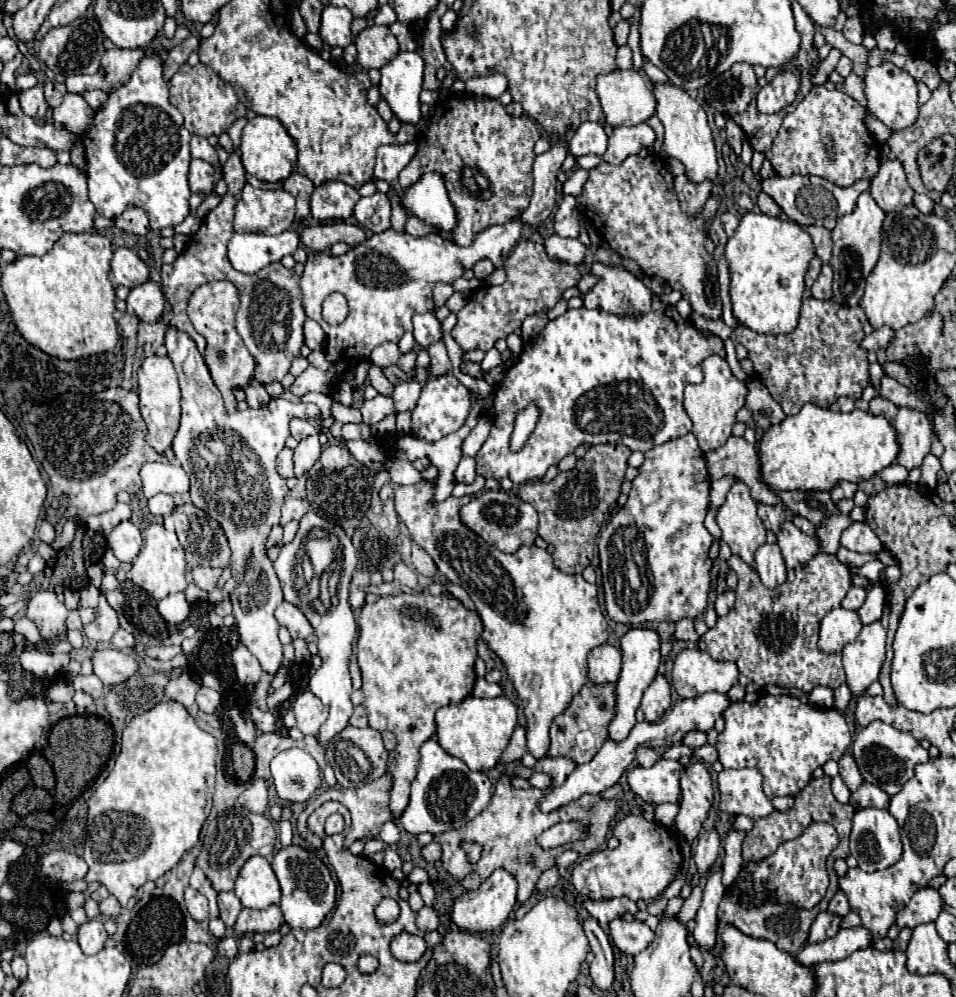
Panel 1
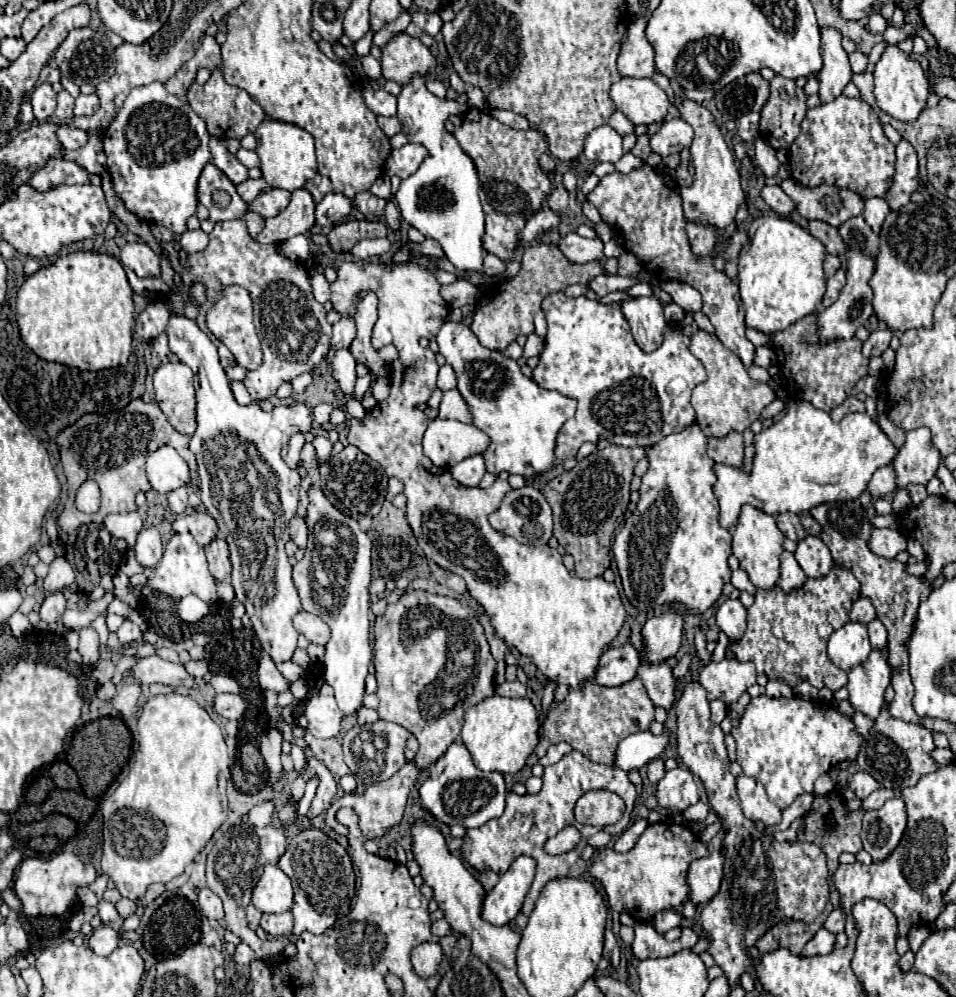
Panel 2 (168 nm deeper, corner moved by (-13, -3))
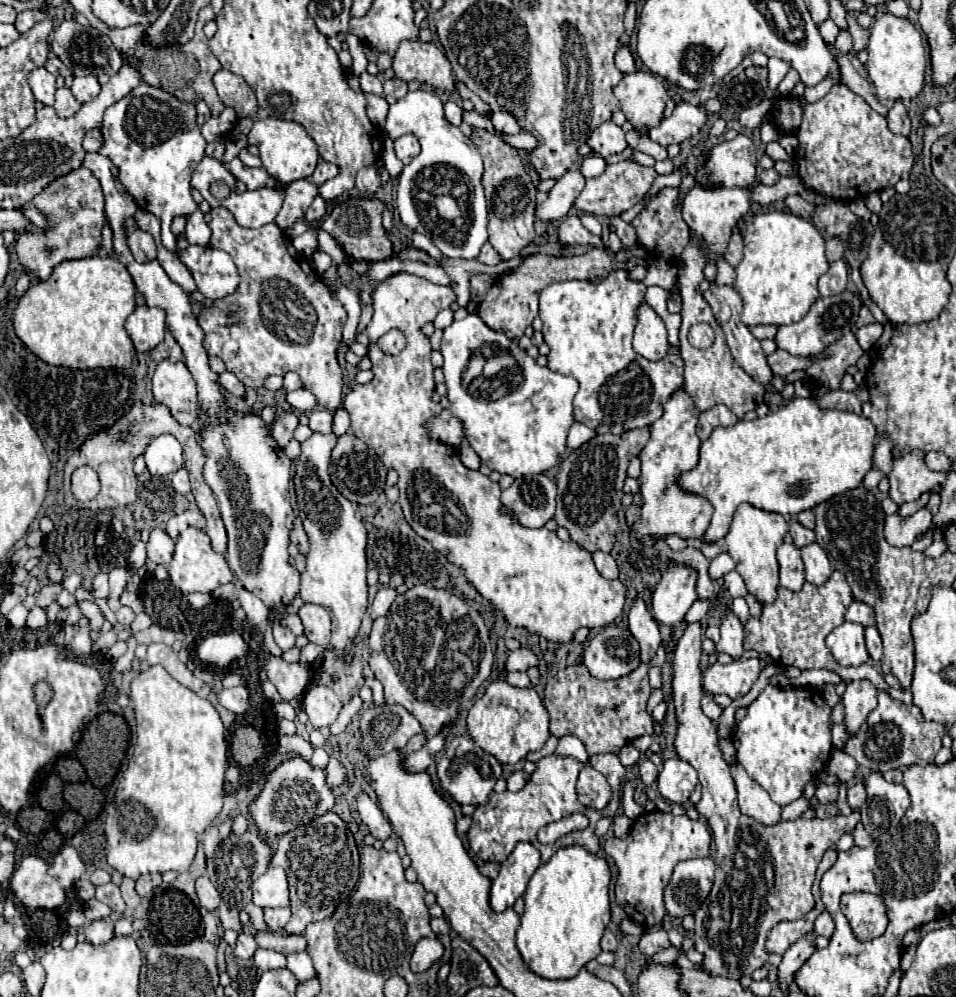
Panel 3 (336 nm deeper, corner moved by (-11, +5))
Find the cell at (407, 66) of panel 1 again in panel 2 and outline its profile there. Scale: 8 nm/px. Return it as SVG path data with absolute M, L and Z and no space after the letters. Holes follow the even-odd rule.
M414 74L408 84L402 86L402 92L398 96L398 120L402 122L402 132L408 136L410 142L420 142L428 148L430 158L426 158L420 164L420 170L406 180L402 180L398 192L394 194L394 200L402 212L402 218L418 228L424 236L434 238L440 242L446 258L460 270L472 270L472 272L482 272L482 282L480 286L486 286L492 282L482 270L482 234L484 234L484 212L478 200L478 174L474 168L474 162L462 148L458 146L456 138L444 130L444 120L450 115L461 116L468 110L468 105L460 104L455 100L440 100L434 94L428 92L426 88L426 76Z

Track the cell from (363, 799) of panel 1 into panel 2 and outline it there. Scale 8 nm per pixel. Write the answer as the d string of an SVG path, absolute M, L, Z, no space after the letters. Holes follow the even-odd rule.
M406 762L392 778L384 780L384 782L376 782L372 786L368 786L364 792L360 794L344 794L342 798L334 800L332 806L326 810L325 813L325 823L328 827L334 830L337 834L342 836L347 836L347 827L341 825L334 814L336 814L338 808L342 806L352 806L360 818L360 828L364 832L366 838L382 838L388 834L390 828L398 826L404 818L404 808L406 808L406 800L408 800L408 794L410 794L410 786L414 788L418 784L418 778L420 778L420 770L412 764L412 762Z

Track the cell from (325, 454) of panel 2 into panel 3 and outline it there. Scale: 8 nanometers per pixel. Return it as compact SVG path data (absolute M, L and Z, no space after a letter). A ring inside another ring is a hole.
M314 432L308 440L304 440L302 454L296 462L294 488L300 508L300 518L309 538L310 552L306 556L306 572L302 574L300 598L304 602L312 602L324 606L332 614L332 648L322 650L309 642L300 650L299 663L310 666L319 656L344 656L348 646L360 628L360 620L368 606L367 576L367 531L362 520L356 516L354 504L346 500L330 482L328 464L330 452L336 444L336 436L332 432L320 434Z

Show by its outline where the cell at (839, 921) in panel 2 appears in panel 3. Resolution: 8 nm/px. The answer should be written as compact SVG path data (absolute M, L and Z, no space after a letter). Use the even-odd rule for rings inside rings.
M824 910L824 912L816 918L816 922L814 922L814 934L816 934L816 936L830 938L832 932L834 932L834 920L832 920L832 916Z

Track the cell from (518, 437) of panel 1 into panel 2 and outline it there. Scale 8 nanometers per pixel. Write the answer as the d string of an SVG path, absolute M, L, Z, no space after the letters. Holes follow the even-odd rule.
M446 320L440 328L440 332L436 334L436 342L438 342L440 354L446 358L446 362L454 368L454 372L458 376L458 390L474 414L474 426L484 430L492 438L490 448L484 452L486 470L494 476L498 476L502 470L508 474L520 474L520 476L532 476L532 474L540 474L540 472L550 470L552 462L554 462L556 436L558 436L562 424L574 416L576 400L566 398L558 392L550 392L550 390L540 388L534 380L526 378L520 372L520 366L514 360L504 358L496 350L484 348L478 342L478 338L472 334L472 330L468 326L464 326L462 322L454 324L454 322Z

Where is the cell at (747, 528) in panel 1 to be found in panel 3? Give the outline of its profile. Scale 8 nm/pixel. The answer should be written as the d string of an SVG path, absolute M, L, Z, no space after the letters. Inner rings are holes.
M740 504L730 530L724 538L728 554L736 562L736 572L744 578L748 594L752 594L760 604L770 604L776 600L778 590L778 562L776 562L776 548L784 542L788 534L788 520L782 514L764 512L750 504Z

